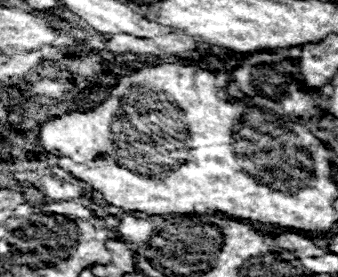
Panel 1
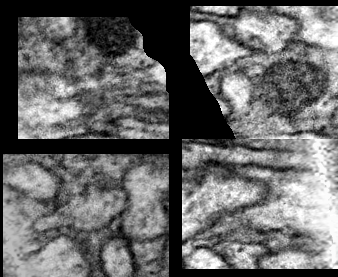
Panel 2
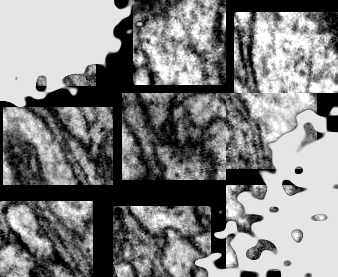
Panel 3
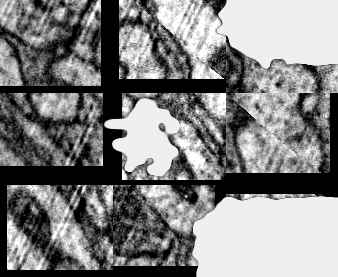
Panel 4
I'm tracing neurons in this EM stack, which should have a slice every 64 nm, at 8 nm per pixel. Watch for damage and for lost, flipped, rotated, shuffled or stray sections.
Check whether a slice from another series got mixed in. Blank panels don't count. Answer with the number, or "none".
1

